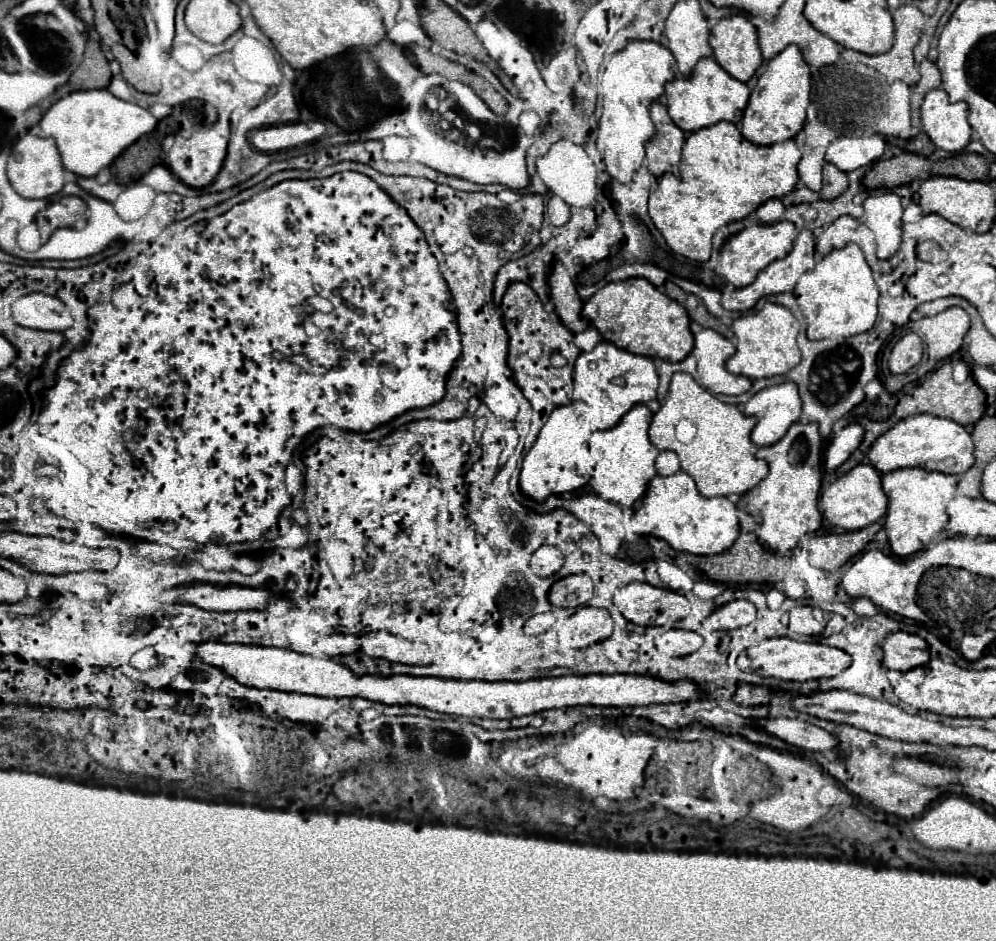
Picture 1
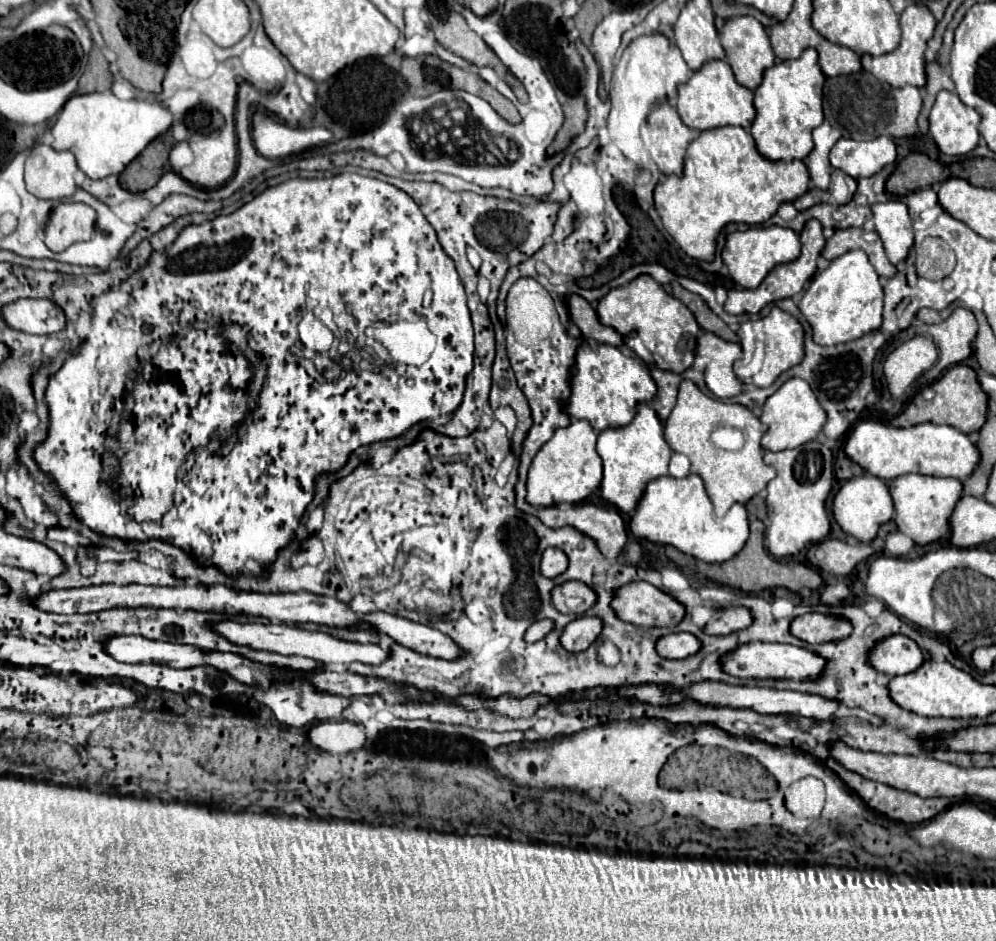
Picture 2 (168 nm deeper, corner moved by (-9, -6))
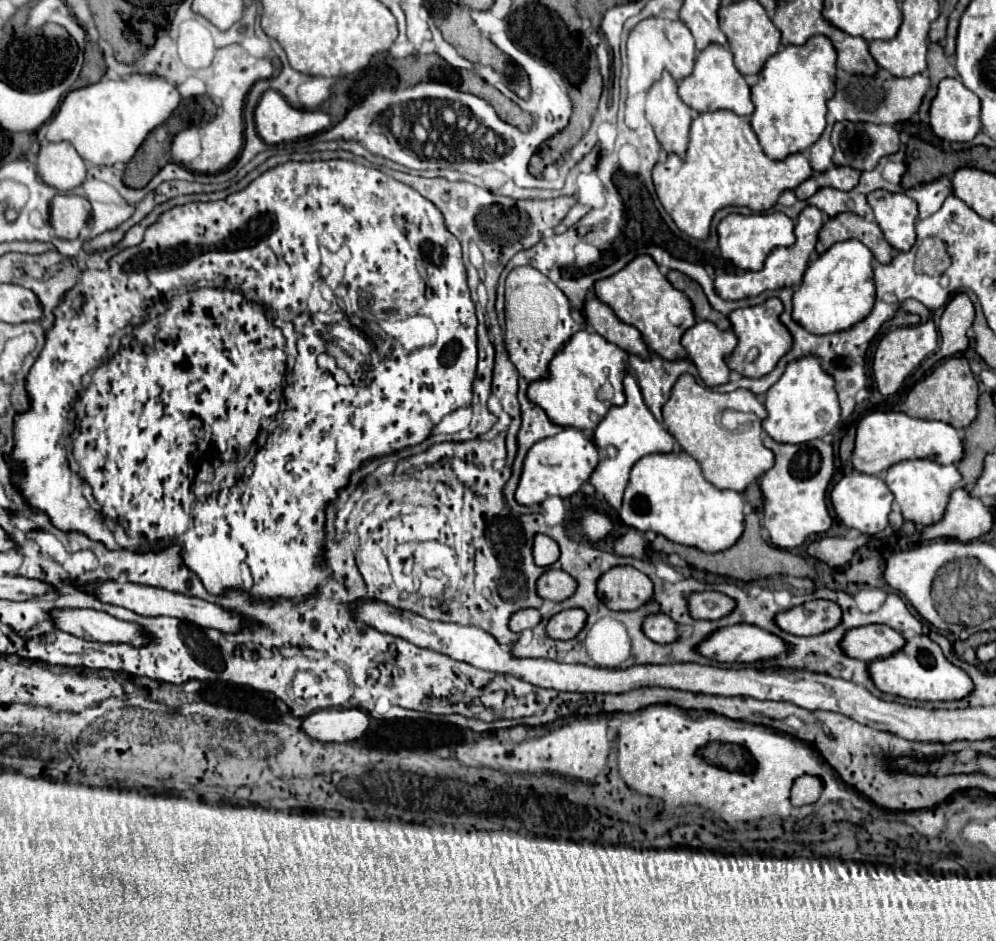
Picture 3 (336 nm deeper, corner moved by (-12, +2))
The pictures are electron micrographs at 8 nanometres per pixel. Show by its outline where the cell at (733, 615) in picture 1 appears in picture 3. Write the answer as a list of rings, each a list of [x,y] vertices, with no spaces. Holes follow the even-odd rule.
[[[698,592],[690,596],[690,614],[696,620],[720,620],[736,608],[736,602],[722,592]]]

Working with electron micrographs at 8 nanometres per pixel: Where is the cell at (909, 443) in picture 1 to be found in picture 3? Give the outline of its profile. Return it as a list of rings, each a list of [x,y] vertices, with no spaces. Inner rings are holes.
[[[872,412],[858,422],[852,464],[858,472],[880,474],[898,462],[918,458],[928,458],[938,464],[958,464],[962,460],[962,454],[962,434],[946,422],[920,420],[904,412]]]

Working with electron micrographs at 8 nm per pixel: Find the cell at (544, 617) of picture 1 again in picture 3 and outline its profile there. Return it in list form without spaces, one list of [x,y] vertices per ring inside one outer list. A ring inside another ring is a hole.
[[[534,608],[520,610],[520,612],[512,614],[512,618],[510,618],[510,630],[512,630],[512,632],[532,630],[536,624],[540,624],[540,620],[542,620],[540,610],[534,610]]]

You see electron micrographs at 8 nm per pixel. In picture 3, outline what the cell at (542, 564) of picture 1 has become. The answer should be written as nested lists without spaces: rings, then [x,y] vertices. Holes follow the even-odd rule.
[[[538,534],[538,538],[534,538],[534,562],[538,566],[552,566],[556,560],[560,558],[560,546],[544,534]]]

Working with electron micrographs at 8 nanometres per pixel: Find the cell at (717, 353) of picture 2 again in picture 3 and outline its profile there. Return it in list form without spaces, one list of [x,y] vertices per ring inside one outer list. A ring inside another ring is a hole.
[[[700,320],[682,336],[682,346],[696,364],[706,386],[720,386],[730,380],[726,358],[736,348],[736,334],[732,330],[718,330],[712,322]]]

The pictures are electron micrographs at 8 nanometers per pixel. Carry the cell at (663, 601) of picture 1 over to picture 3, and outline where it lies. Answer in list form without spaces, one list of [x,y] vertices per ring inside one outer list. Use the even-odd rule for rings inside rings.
[[[616,566],[598,580],[598,596],[610,610],[638,610],[652,602],[654,584],[632,566]]]

